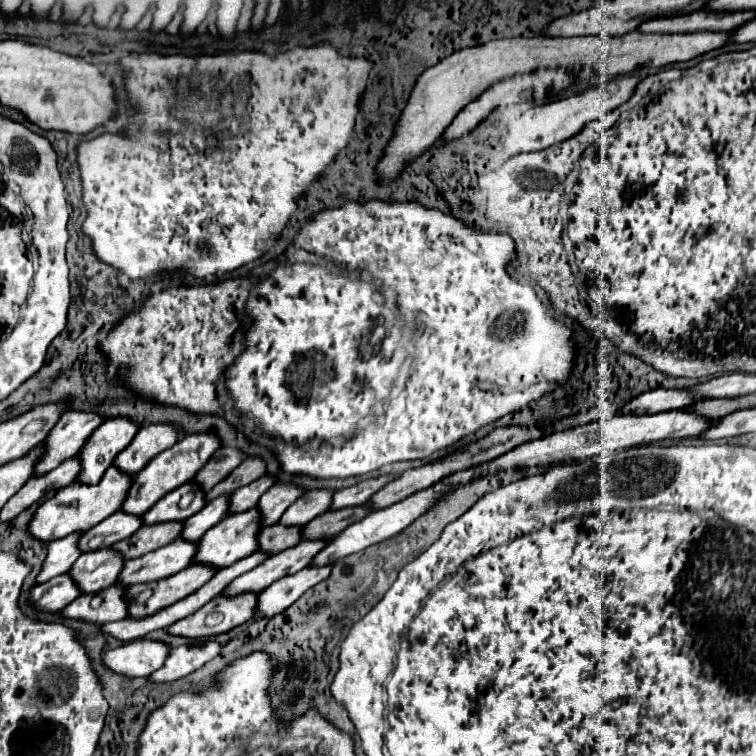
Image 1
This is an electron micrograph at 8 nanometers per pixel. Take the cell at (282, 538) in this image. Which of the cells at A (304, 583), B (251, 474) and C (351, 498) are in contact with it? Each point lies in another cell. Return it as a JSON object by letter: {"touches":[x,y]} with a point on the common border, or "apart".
{"A":"apart","B":"apart","C":"apart"}

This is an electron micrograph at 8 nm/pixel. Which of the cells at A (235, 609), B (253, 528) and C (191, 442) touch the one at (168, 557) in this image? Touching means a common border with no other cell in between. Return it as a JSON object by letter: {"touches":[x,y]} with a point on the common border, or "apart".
{"A":"apart","B":{"touches":[196,552]},"C":"apart"}

